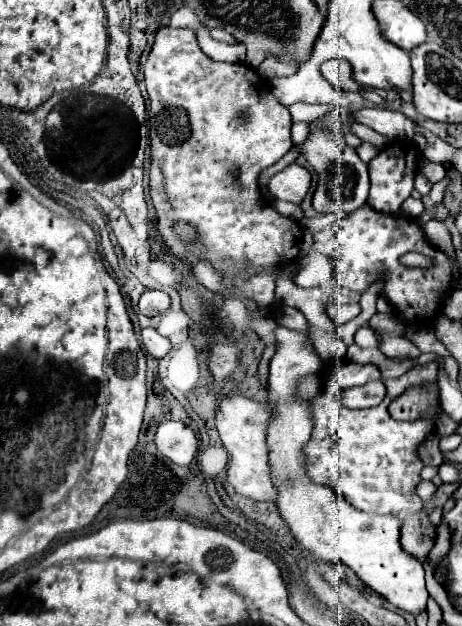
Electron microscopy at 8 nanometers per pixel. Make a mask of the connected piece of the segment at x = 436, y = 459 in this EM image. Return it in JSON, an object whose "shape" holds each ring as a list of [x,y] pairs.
{"shape":[[[430,436],[422,446],[420,446],[420,456],[422,456],[422,462],[426,466],[440,466],[444,460],[442,460],[442,452],[438,448],[438,436]]]}

